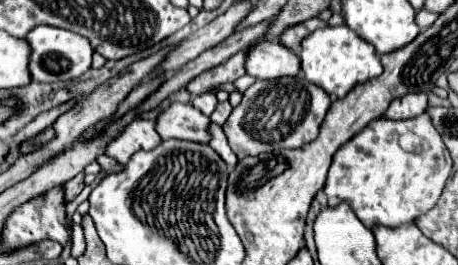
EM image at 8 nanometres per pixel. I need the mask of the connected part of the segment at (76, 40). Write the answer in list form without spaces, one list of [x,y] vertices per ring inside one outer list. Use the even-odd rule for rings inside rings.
[[[35,26],[25,36],[25,40],[31,46],[29,72],[31,72],[33,80],[39,80],[39,82],[73,80],[73,78],[79,78],[91,66],[93,48],[89,46],[89,40],[79,34],[73,34],[69,30],[61,30],[61,28],[53,28],[53,26]]]

